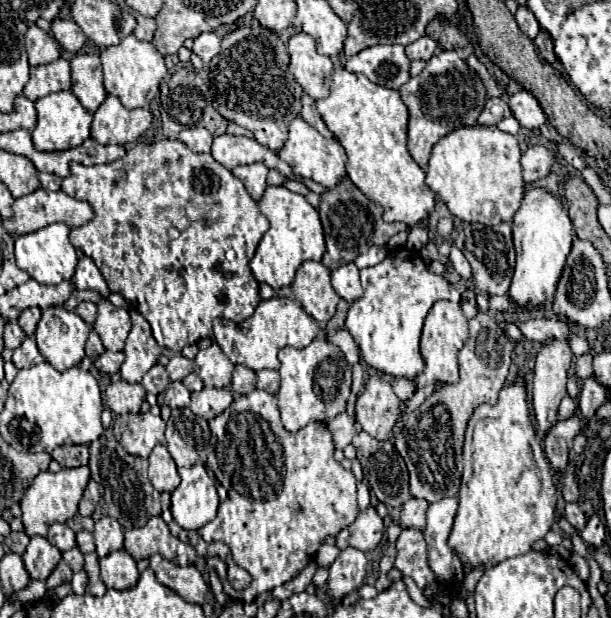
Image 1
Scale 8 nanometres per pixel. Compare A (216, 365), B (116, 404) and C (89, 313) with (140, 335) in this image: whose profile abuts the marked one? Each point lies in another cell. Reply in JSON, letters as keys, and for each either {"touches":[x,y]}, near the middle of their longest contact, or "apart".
{"A":"apart","B":{"touches":[128,381]},"C":"apart"}

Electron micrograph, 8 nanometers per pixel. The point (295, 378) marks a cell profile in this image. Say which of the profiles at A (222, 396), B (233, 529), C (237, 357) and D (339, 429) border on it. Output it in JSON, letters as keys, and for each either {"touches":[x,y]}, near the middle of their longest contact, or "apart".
{"A":"apart","B":{"touches":[283,424]},"C":{"touches":[293,347]},"D":{"touches":[337,415]}}

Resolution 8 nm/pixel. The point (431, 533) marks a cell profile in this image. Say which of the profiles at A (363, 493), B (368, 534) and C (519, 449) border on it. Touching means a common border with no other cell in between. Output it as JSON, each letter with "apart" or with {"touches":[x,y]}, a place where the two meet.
{"A":"apart","B":"apart","C":{"touches":[449,536]}}

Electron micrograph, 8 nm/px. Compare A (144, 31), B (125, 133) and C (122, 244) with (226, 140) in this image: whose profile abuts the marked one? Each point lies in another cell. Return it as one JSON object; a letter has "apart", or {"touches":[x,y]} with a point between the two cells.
{"A":"apart","B":"apart","C":{"touches":[219,162]}}

